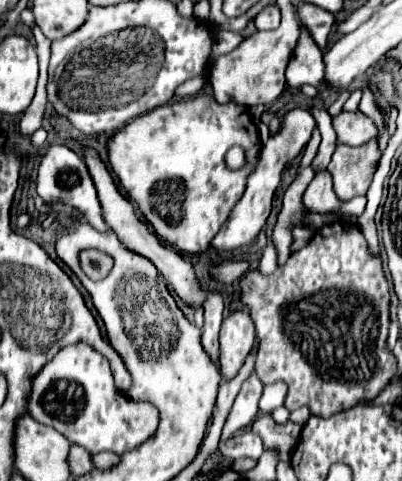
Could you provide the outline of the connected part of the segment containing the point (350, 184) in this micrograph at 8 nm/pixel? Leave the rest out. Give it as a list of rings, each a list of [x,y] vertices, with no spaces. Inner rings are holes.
[[[375,139],[361,147],[339,145],[327,171],[333,177],[333,191],[339,201],[349,201],[357,195],[365,195],[371,185],[375,165],[379,159],[379,145]]]

